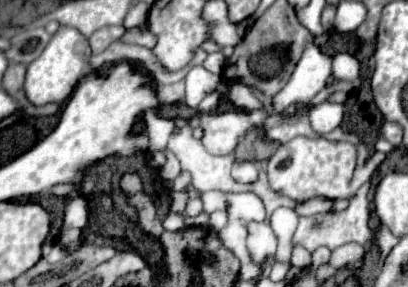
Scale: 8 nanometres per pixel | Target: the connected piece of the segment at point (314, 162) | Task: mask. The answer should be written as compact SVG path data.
M322 136L318 138L294 138L282 144L268 162L270 188L278 194L290 196L294 202L306 202L314 196L324 196L330 200L350 198L350 180L356 168L358 148L350 142L330 142Z

